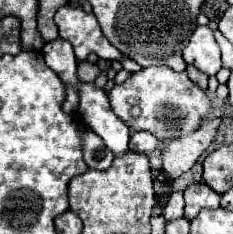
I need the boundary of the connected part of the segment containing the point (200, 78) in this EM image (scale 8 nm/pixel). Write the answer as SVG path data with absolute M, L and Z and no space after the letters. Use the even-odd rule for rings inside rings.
M188 66L188 68L186 68L186 74L188 74L188 76L190 76L190 80L192 80L194 84L198 84L202 90L206 90L206 88L208 88L208 76L206 76L204 72L200 72L198 68Z

